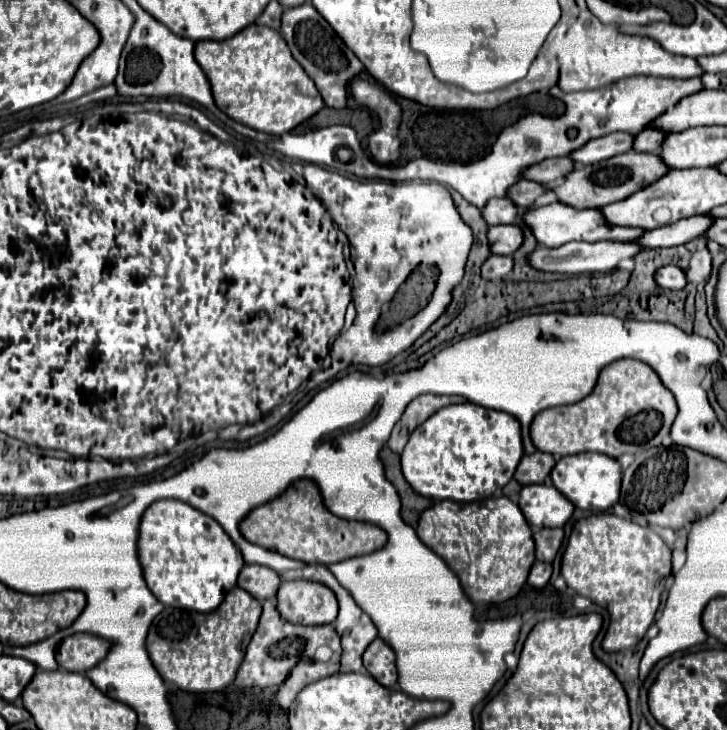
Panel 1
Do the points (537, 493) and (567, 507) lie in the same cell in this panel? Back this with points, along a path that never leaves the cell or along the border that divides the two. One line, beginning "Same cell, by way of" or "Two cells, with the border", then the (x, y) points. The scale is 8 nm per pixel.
Same cell, by way of (551, 497)

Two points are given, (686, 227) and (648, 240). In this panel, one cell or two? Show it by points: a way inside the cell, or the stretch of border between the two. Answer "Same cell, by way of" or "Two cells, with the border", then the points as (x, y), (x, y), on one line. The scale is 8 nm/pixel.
Same cell, by way of (667, 233)

